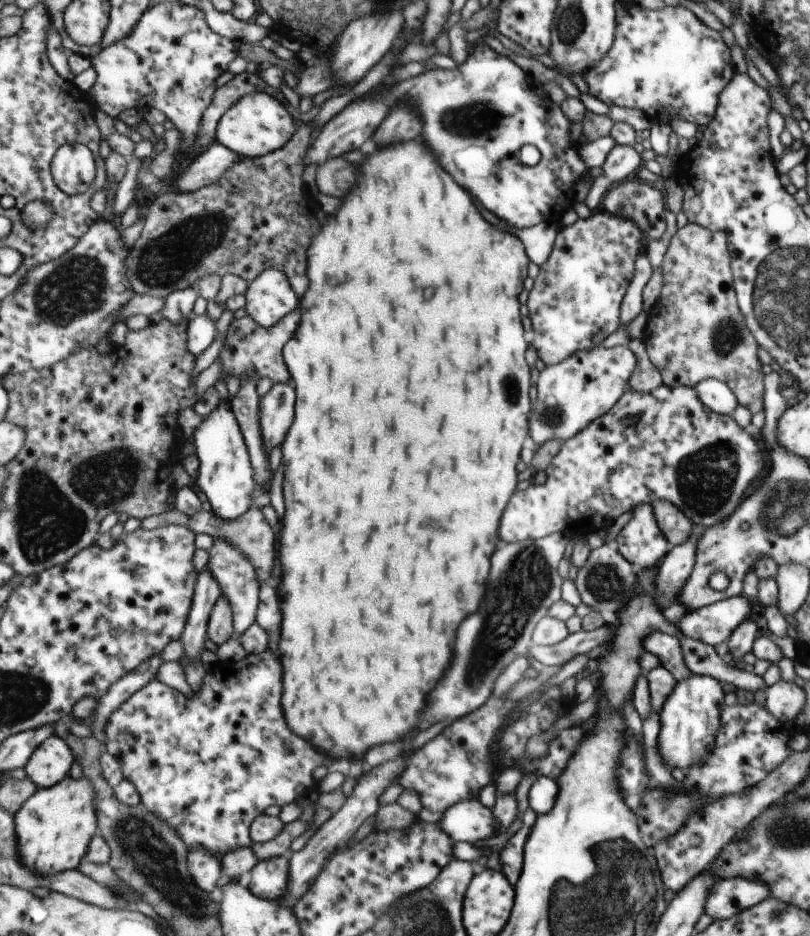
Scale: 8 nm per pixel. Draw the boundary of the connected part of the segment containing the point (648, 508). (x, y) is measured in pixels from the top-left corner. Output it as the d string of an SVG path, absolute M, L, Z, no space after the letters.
M640 502L632 508L632 518L617 535L615 547L635 569L656 569L673 544L666 540L651 504Z

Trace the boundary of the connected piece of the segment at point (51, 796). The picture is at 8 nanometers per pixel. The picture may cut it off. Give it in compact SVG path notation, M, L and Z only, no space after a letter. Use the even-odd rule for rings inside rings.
M68 776L52 788L39 789L21 812L15 814L24 864L42 876L79 869L87 858L92 841L100 834L96 796L94 784L86 777L76 780Z

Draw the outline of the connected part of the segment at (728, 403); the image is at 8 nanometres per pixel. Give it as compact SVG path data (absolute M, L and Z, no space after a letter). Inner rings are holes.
M709 378L702 380L695 390L707 409L724 416L733 416L734 410L738 406L736 396L727 384L719 380Z

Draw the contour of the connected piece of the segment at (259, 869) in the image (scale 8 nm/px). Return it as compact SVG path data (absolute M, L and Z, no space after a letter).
M290 856L263 860L254 868L249 885L256 896L280 901L290 886Z

